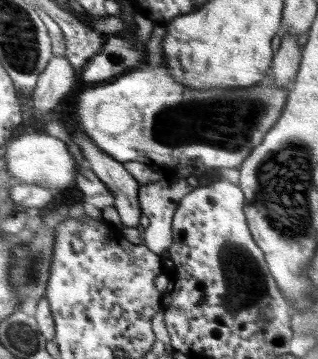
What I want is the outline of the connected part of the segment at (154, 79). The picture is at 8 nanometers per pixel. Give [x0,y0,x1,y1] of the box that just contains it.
[66,63,290,255]

